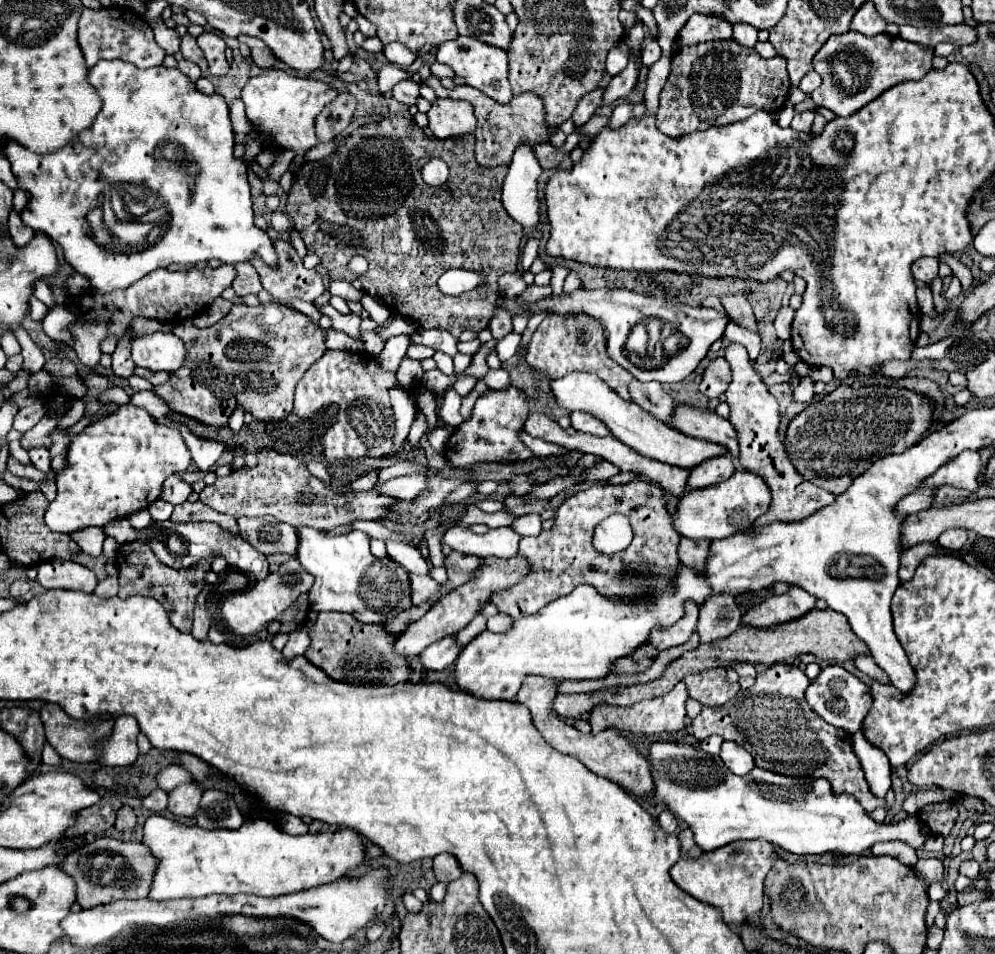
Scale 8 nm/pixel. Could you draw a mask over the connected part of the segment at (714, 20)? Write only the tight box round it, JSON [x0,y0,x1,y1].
[679,15,733,47]

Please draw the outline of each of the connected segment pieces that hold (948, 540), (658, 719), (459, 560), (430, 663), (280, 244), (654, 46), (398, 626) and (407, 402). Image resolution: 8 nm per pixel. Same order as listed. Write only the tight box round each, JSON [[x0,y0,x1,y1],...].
[[937,529,967,551],[591,683,689,733],[443,551,483,593],[421,637,457,671],[251,239,325,307],[643,39,661,65],[387,607,429,635],[389,383,417,447]]

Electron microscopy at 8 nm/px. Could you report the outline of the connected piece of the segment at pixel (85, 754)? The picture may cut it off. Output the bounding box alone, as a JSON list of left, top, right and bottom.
[41,703,113,761]

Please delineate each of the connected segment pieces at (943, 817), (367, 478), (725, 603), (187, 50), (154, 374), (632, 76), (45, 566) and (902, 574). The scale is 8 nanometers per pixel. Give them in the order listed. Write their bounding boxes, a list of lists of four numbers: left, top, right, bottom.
[[919,801,957,835],[350,469,380,491],[697,595,741,643],[181,33,209,77],[135,367,171,385],[603,51,641,105],[37,559,97,593],[899,543,939,581]]

